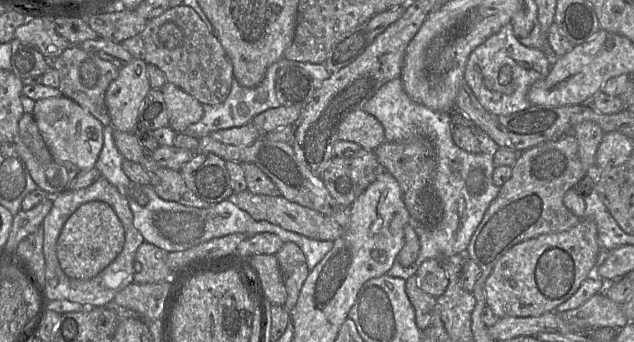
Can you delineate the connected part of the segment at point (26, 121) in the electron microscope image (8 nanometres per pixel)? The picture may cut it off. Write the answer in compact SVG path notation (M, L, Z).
M22 95L21 102L24 114L18 123L19 134L24 144L29 148L32 154L44 164L53 161L53 157L40 134L37 123L33 117L35 100Z

